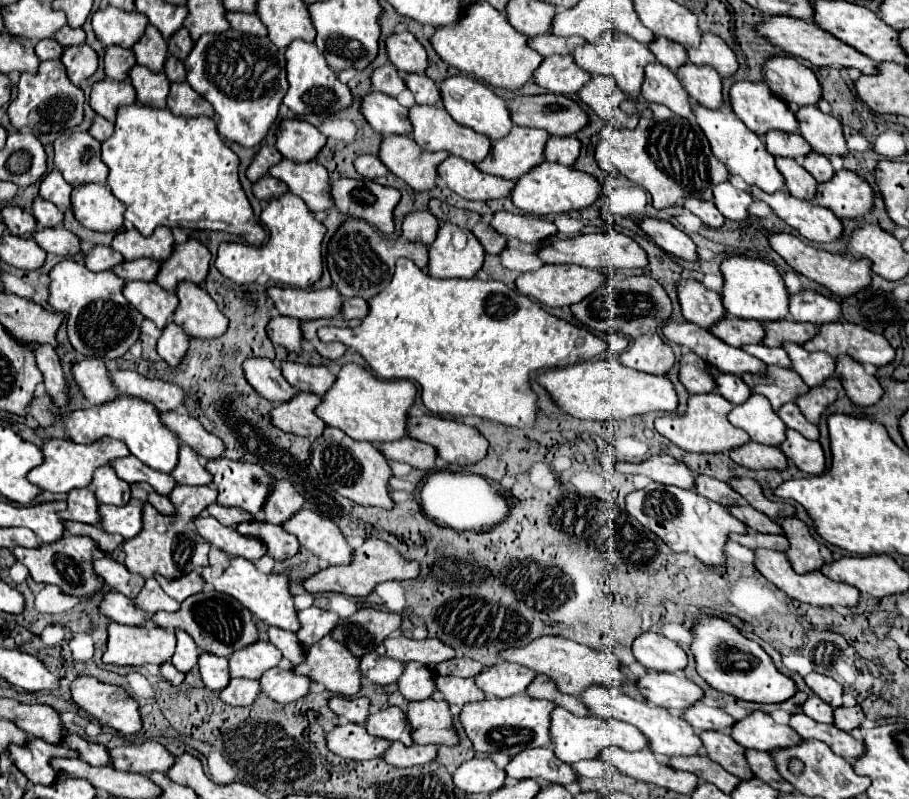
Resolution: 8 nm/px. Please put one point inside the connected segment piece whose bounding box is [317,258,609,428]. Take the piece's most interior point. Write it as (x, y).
(471, 345)

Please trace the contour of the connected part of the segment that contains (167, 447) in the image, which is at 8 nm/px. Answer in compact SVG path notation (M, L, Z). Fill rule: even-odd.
M119 396L117 400L103 404L99 408L75 410L67 420L63 420L63 426L67 428L69 438L77 444L91 444L105 436L117 438L127 444L133 456L137 456L141 462L145 462L153 470L171 472L179 462L179 446L181 446L179 436L161 422L159 410L155 406L139 398Z

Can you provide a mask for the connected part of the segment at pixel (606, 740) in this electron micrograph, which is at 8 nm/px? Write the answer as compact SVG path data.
M557 708L551 714L551 738L553 738L557 758L567 762L567 764L575 764L579 760L599 758L601 750L611 748L611 746L619 746L623 750L641 750L641 748L649 746L647 736L643 736L641 730L637 730L635 726L631 726L627 722L603 720L603 718L595 718L595 716L579 718L563 708Z

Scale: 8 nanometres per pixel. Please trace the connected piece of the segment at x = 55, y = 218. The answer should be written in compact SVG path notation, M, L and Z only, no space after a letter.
M35 198L33 200L33 216L37 220L37 226L41 228L49 228L49 226L57 226L63 222L63 212L53 204L53 202L47 202L43 198Z

